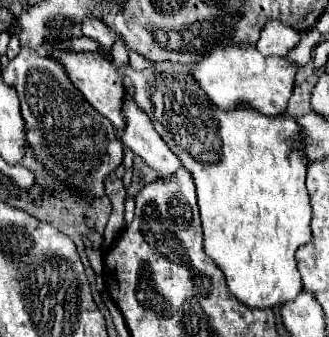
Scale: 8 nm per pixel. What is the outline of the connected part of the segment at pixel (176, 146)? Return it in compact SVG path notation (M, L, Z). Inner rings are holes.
M155 62L141 72L127 68L125 80L135 88L135 100L153 120L159 136L193 174L201 210L203 248L225 274L229 292L253 310L269 310L297 298L303 290L303 282L295 252L311 242L311 206L305 188L307 162L289 142L299 134L297 122L293 118L263 116L249 108L221 112L217 106L209 104L207 96L195 84L189 66L177 62Z

